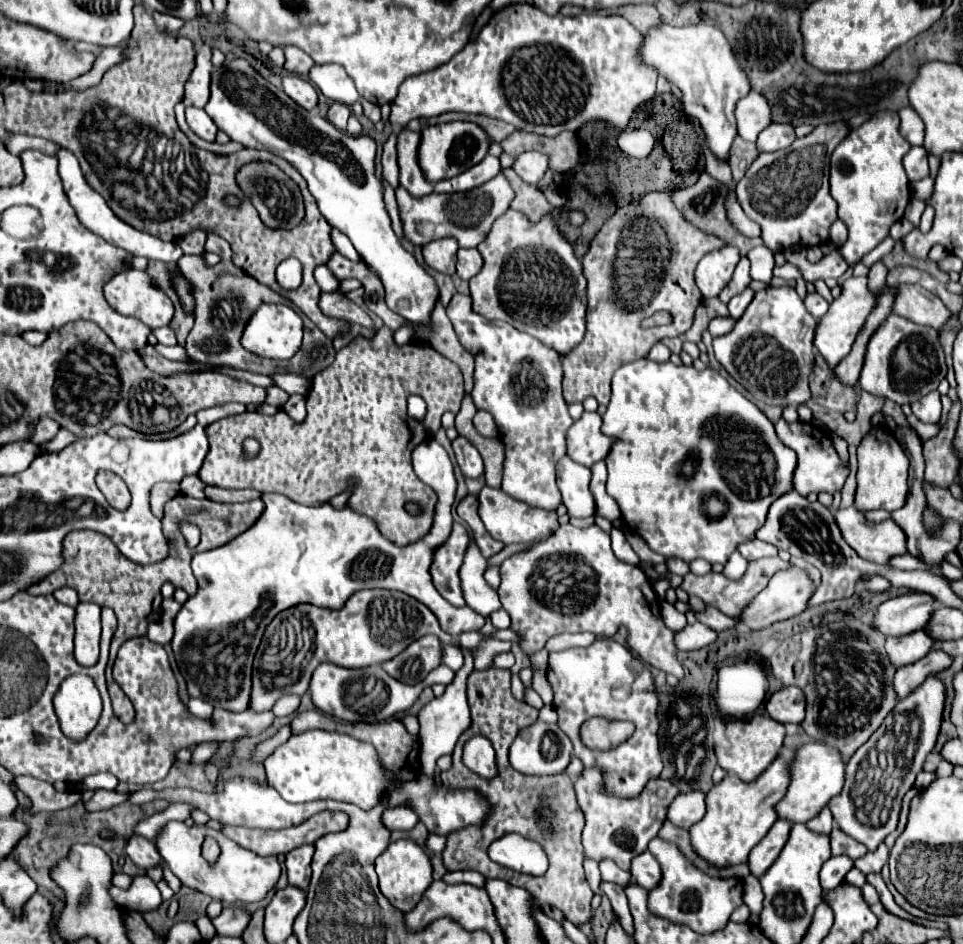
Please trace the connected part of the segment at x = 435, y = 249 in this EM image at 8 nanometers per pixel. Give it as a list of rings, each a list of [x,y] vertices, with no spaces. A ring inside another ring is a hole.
[[[445,238],[445,240],[433,240],[423,246],[423,258],[425,264],[435,268],[441,274],[455,274],[455,264],[457,264],[457,242],[455,238]]]

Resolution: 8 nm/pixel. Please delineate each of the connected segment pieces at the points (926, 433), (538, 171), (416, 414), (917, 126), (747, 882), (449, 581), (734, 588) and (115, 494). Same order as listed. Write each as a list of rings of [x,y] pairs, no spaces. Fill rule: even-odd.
[[[907,416],[907,422],[919,432],[919,436],[923,438],[923,440],[927,440],[927,438],[931,438],[931,436],[935,436],[937,432],[939,432],[939,424],[925,424],[925,422],[921,422],[917,416]]]
[[[523,152],[511,166],[525,182],[537,184],[547,172],[547,156],[539,152]]]
[[[411,396],[411,400],[409,400],[409,414],[413,418],[417,418],[417,420],[423,418],[423,414],[425,414],[425,402],[419,396]]]
[[[911,106],[901,108],[898,111],[901,124],[899,124],[901,135],[913,146],[922,146],[924,142],[924,124],[921,118],[911,110]]]
[[[747,876],[743,880],[743,904],[751,910],[753,916],[761,914],[761,906],[763,906],[763,892],[761,892],[761,884],[755,876]]]
[[[453,522],[451,536],[447,538],[445,544],[441,544],[433,552],[435,554],[431,562],[433,586],[453,606],[465,606],[459,570],[461,570],[463,556],[465,556],[470,540],[465,527],[458,522]]]
[[[763,558],[763,560],[755,560],[755,562],[749,562],[749,570],[747,574],[741,578],[741,580],[729,580],[725,578],[725,574],[707,574],[707,576],[695,576],[695,574],[687,574],[683,576],[683,582],[681,582],[681,588],[689,594],[689,596],[699,596],[707,606],[713,606],[729,616],[737,616],[741,614],[749,602],[767,586],[771,574],[775,574],[777,570],[781,568],[789,568],[789,562],[783,562],[781,558]]]
[[[100,470],[95,476],[95,482],[115,510],[127,510],[127,486],[119,476]]]

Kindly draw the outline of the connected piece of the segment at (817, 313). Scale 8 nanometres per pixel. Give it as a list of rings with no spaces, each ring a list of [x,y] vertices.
[[[813,292],[813,294],[807,294],[807,296],[805,296],[805,306],[807,306],[807,310],[811,312],[813,318],[821,318],[821,316],[827,312],[829,302],[827,302],[821,294]]]

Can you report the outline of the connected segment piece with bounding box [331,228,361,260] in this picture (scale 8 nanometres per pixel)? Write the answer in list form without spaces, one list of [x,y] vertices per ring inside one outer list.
[[[333,228],[333,230],[331,230],[331,238],[333,238],[335,248],[337,248],[343,256],[347,256],[347,258],[351,258],[351,260],[361,260],[361,258],[359,258],[359,254],[357,254],[357,250],[353,248],[351,240],[349,240],[347,236],[343,236],[337,228]]]

